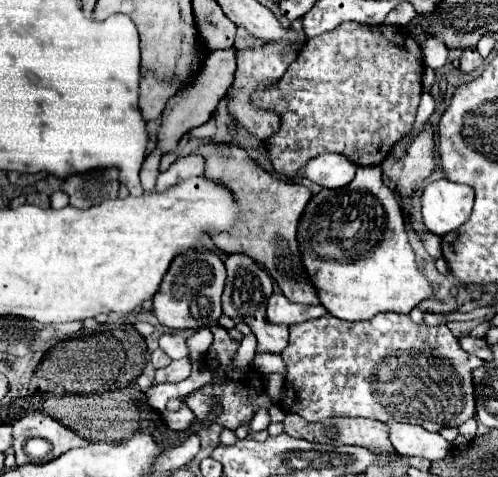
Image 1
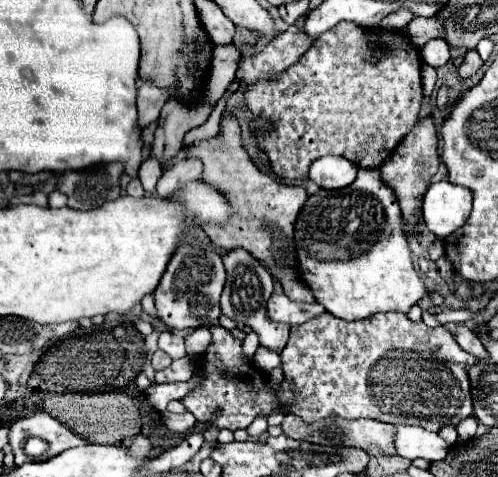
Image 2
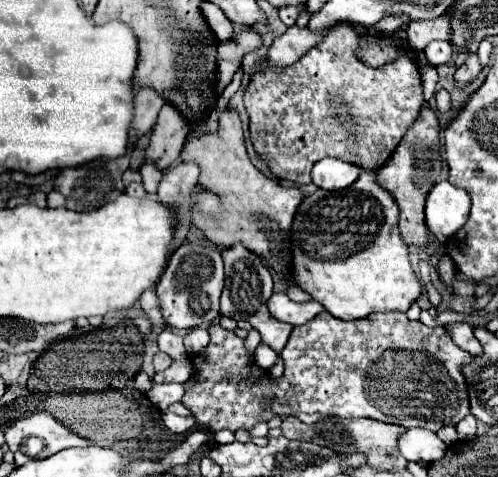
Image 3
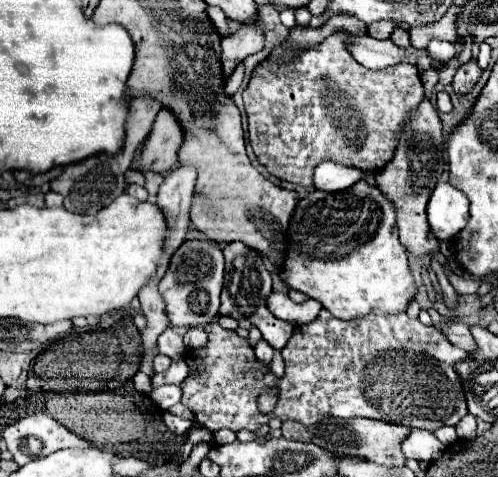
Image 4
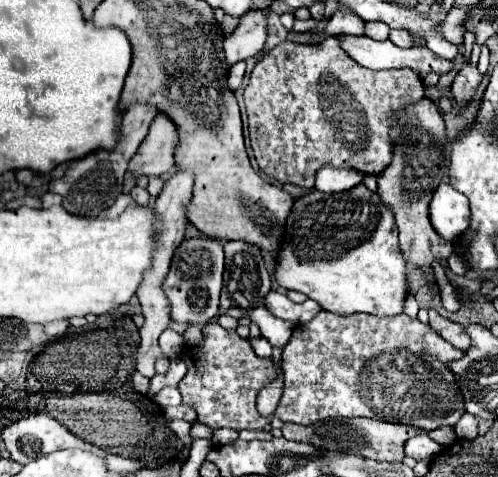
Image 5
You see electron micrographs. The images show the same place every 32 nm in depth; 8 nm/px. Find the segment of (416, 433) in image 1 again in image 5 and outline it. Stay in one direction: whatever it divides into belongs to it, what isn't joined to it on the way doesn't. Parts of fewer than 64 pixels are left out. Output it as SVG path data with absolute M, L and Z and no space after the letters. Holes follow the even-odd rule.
M422 432L420 436L414 436L412 440L406 442L404 446L404 452L406 456L412 456L414 460L420 460L420 458L426 458L426 460L432 460L436 458L436 454L440 454L442 446L438 442L434 442L428 432Z

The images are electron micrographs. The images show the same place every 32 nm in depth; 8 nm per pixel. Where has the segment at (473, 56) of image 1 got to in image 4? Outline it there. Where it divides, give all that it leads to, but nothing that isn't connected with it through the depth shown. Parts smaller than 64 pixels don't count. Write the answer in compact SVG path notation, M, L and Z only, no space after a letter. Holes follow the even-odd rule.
M474 60L462 64L458 68L456 76L454 76L454 82L452 82L454 92L456 94L468 94L474 88L474 84L480 80L480 74L482 72L480 72L480 68L478 68L478 64Z

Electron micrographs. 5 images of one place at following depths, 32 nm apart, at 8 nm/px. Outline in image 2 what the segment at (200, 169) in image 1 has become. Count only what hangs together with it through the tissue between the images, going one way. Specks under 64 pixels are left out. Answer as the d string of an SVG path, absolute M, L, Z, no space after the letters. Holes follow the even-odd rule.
M182 160L182 162L176 162L158 180L156 194L158 196L164 196L164 198L166 196L172 196L176 190L184 188L186 182L198 180L200 178L200 172L202 172L202 168L200 168L200 162L198 160Z

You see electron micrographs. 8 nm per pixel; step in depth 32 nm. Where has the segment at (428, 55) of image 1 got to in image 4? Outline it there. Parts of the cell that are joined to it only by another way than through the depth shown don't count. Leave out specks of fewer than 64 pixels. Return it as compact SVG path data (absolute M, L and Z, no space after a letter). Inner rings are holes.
M430 40L428 46L432 51L432 58L434 60L440 60L440 62L448 62L456 56L458 52L458 46L456 44L450 44L450 42L442 42L442 40Z

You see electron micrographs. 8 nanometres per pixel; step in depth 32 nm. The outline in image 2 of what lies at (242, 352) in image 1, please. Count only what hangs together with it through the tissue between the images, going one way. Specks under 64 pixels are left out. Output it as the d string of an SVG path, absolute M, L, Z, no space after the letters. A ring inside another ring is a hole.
M251 331L244 338L244 356L250 360L252 356L254 356L254 352L256 352L256 348L258 348L258 336L254 331Z

